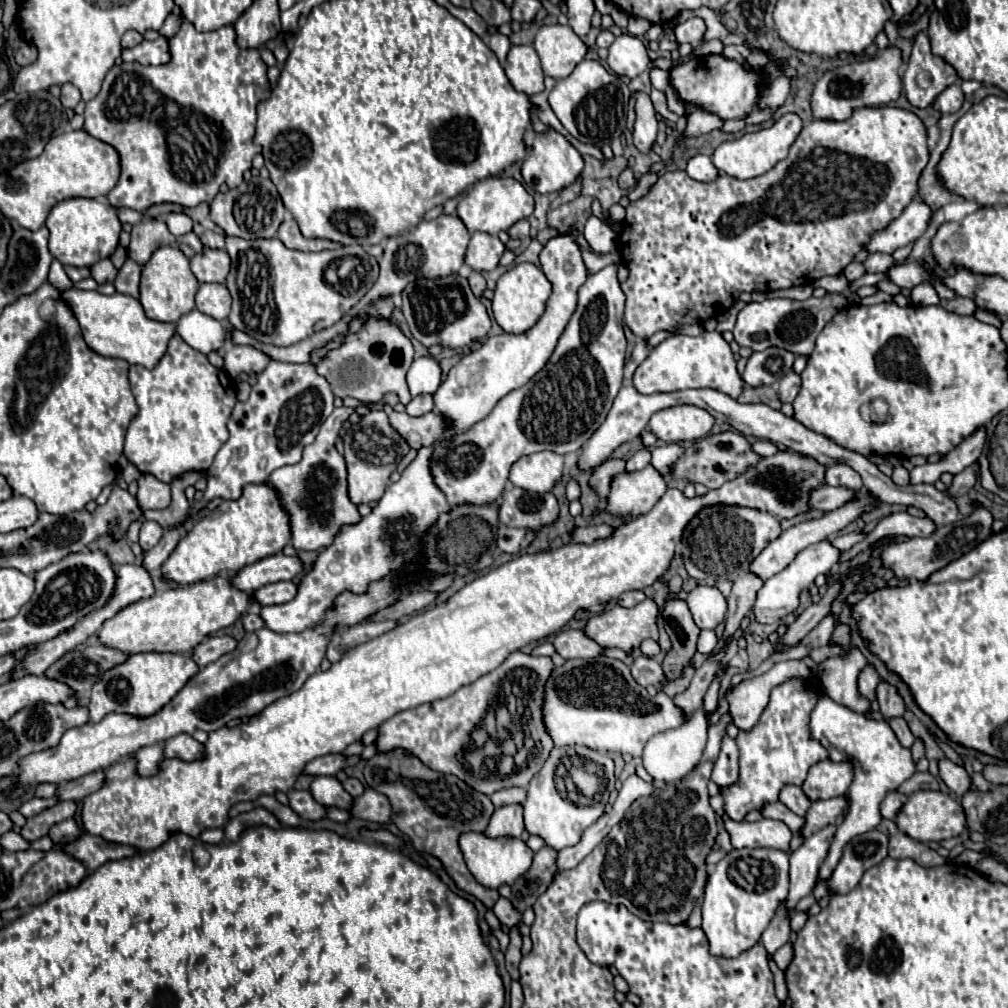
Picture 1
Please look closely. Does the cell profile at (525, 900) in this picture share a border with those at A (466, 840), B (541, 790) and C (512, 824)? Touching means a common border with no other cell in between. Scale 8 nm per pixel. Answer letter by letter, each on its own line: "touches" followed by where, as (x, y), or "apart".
A: touches (525, 872)
B: touches (550, 847)
C: apart

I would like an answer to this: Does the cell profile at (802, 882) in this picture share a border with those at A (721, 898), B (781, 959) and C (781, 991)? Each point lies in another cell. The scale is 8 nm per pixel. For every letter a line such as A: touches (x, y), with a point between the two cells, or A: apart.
A: touches (788, 877)
B: apart
C: apart

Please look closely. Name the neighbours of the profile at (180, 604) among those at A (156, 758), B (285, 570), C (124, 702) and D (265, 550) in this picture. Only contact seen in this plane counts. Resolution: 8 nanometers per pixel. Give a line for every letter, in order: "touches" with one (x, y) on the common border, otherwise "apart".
A: apart
B: touches (236, 587)
C: touches (161, 652)
D: touches (202, 579)

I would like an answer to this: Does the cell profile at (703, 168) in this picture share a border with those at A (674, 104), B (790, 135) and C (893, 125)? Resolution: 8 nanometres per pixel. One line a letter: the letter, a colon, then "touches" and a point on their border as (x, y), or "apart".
A: apart
B: touches (713, 164)
C: touches (697, 180)

